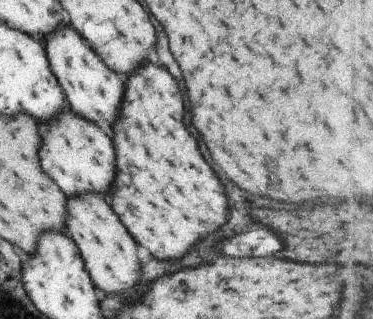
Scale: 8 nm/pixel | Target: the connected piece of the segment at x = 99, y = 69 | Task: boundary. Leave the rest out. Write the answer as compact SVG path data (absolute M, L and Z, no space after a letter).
M70 23L57 28L57 32L47 34L42 45L47 53L49 66L65 92L67 106L77 116L83 116L99 124L101 128L107 128L113 134L113 124L117 122L123 104L125 82L95 56L95 52L87 46L87 42L79 36L79 32L73 30Z

